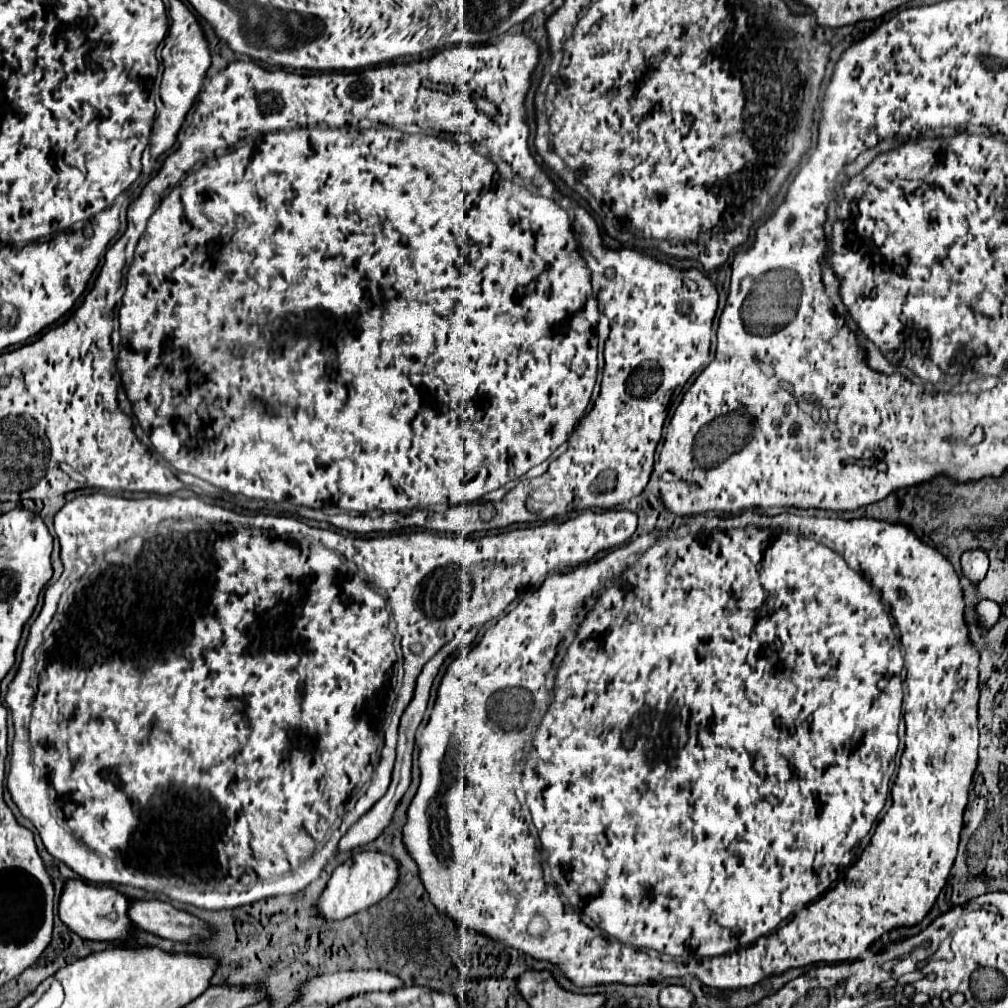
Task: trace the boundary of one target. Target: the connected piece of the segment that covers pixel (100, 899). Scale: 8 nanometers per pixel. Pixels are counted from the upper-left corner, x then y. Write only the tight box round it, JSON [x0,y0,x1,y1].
[59,879,133,943]

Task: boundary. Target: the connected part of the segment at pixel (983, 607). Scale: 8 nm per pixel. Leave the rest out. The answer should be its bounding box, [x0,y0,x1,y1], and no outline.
[975,599,1001,631]

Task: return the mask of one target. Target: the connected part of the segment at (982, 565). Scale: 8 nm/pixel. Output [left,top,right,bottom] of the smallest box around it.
[961,549,989,585]

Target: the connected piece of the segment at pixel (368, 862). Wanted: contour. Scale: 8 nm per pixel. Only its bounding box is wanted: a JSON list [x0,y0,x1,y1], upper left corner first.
[317,851,399,921]

